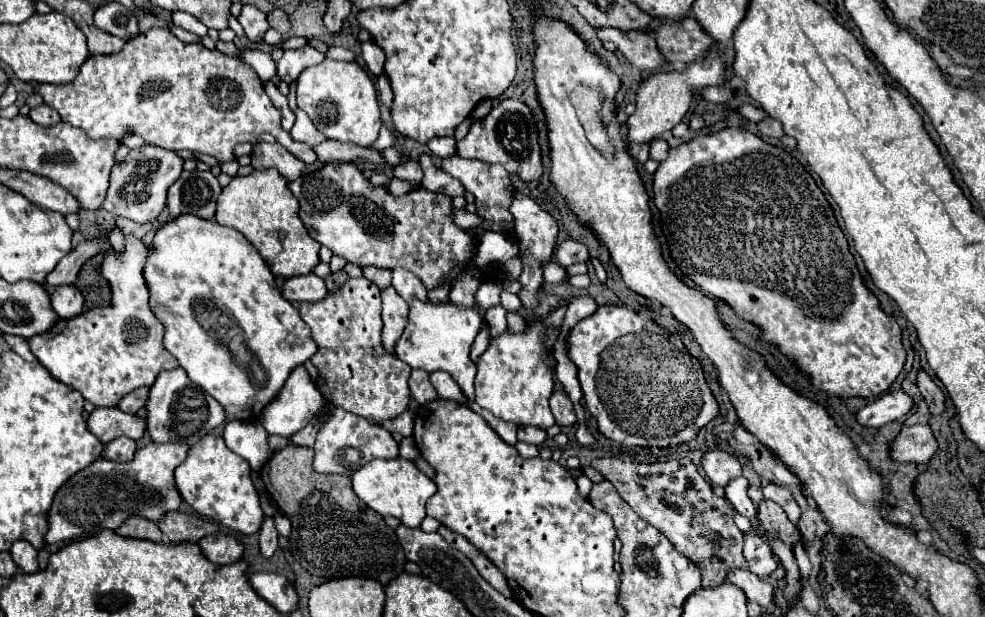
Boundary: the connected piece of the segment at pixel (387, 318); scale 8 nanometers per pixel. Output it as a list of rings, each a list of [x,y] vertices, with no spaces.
[[[392,287],[382,291],[382,343],[388,353],[394,353],[394,347],[408,323],[408,313],[410,307],[402,297],[398,297],[398,293]]]

